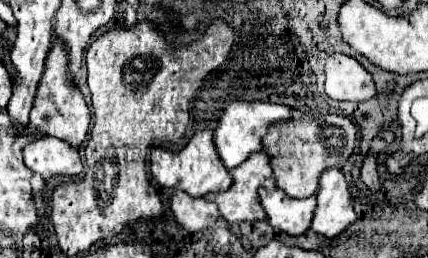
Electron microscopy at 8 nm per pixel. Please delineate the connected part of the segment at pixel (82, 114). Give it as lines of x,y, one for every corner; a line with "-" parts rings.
54,38
54,44
48,52
48,62
44,64
42,80
38,84
38,90
36,90
36,98
34,98
34,106
30,112
30,124
26,128
26,134
36,132
36,130
44,130
48,136
56,136
56,138
62,138
74,146
80,146
82,140
86,138
88,126
90,126
90,108
84,100
84,94
80,92
80,88
76,84
68,86
68,54
64,54
64,42
56,42
56,38

